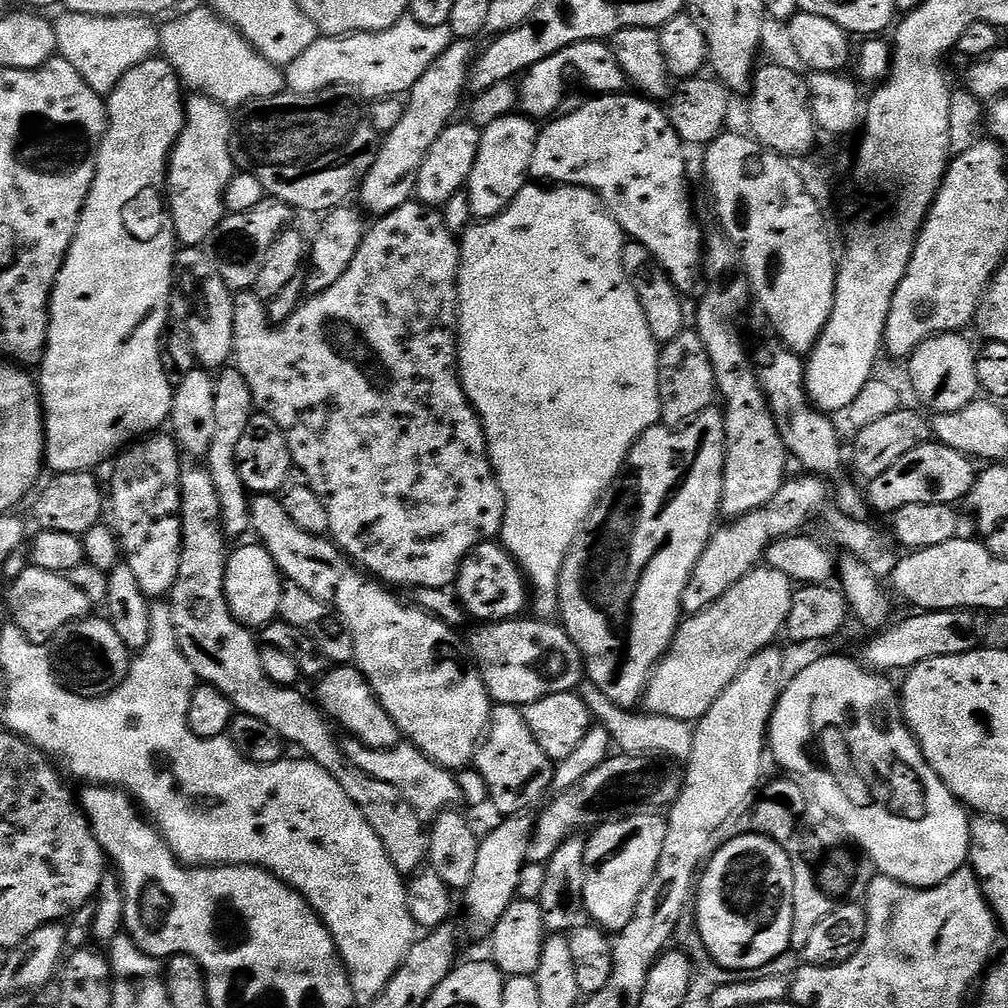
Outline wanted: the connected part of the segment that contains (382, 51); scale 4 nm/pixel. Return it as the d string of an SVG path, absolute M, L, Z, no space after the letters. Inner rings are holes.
M410 14L385 32L355 32L349 36L320 36L283 69L287 91L314 94L327 88L352 88L369 101L381 96L403 97L452 45L448 24L424 26Z

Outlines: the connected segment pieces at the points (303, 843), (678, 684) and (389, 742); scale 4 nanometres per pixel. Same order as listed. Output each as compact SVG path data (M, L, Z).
M156 602L152 604L149 644L133 659L128 676L122 682L122 686L118 686L105 696L86 696L65 686L54 671L53 657L45 645L32 644L25 636L21 635L17 635L15 639L8 640L4 644L5 677L3 676L3 679L8 685L7 731L15 732L16 735L24 737L25 740L28 740L34 747L39 748L45 754L51 754L53 757L61 756L65 764L63 764L63 767L65 769L68 767L78 779L88 780L84 782L89 785L115 786L127 792L136 801L137 805L151 817L156 831L163 836L165 842L168 843L168 849L179 858L181 864L189 866L254 864L258 868L265 868L268 872L273 872L278 879L286 882L293 890L301 892L308 899L308 904L311 908L320 915L320 921L328 927L332 941L336 944L336 951L340 953L341 961L344 967L348 969L350 986L354 990L354 998L357 1005L372 1005L378 998L378 994L382 994L382 990L390 982L390 978L394 978L394 974L402 966L406 954L412 949L413 944L418 939L418 929L414 918L410 914L410 906L408 905L408 890L405 877L401 876L398 870L394 870L394 862L390 862L390 858L386 854L386 846L382 846L382 841L378 838L378 834L374 834L374 829L370 827L370 822L366 822L366 814L362 814L362 810L358 810L358 806L354 806L354 802L350 802L350 797L346 795L346 790L342 790L342 786L338 786L338 782L334 778L330 778L330 774L326 774L326 770L322 770L322 766L318 766L313 760L307 758L299 758L300 760L285 758L273 764L255 764L247 760L232 745L231 739L227 735L203 740L198 738L198 734L194 734L194 730L190 730L188 711L190 710L192 690L197 683L197 679L190 662L186 662L186 654L182 654L182 650L178 646L178 638L174 634L171 603Z
M767 566L755 568L746 578L734 582L718 602L706 610L689 615L676 630L676 636L668 652L661 658L652 676L648 680L648 689L644 692L642 708L656 718L665 720L686 720L695 722L703 718L718 702L718 694L734 682L736 675L743 670L746 662L754 658L764 648L771 648L777 643L776 635L785 631L784 623L790 614L790 602L794 591L794 581L786 574Z
M339 665L329 669L318 681L319 707L339 726L348 731L353 739L362 741L372 749L392 749L403 743L400 727L387 714L372 692L368 680L353 665Z

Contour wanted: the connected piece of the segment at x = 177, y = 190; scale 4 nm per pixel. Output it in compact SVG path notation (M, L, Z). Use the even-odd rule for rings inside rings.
M192 94L187 97L184 106L184 129L168 159L168 183L166 185L168 211L172 213L176 238L181 245L202 246L206 238L214 234L214 230L226 215L224 195L234 175L232 158L234 120L233 117L231 120L228 116L231 116L229 109L208 96Z

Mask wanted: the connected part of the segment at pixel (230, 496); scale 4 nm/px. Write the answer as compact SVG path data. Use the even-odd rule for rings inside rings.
M228 366L215 377L214 386L214 439L210 442L210 450L206 457L206 467L210 478L214 478L214 486L218 489L218 500L222 502L222 522L224 534L229 538L249 535L252 527L252 506L250 493L244 487L242 474L238 474L238 441L246 426L250 426L250 418L254 414L254 405L250 386L235 366Z

